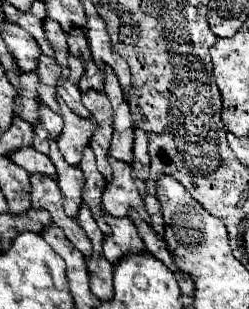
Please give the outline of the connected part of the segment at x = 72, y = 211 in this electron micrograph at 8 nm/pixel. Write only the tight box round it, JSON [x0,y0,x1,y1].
[48,138,84,218]

